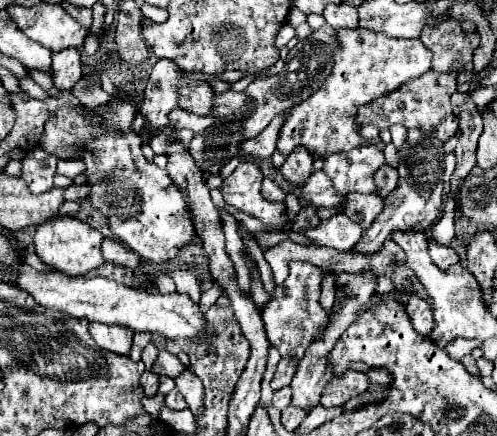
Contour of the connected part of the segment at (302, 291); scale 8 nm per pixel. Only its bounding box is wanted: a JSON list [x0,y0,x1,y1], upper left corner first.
[263,262,327,360]

